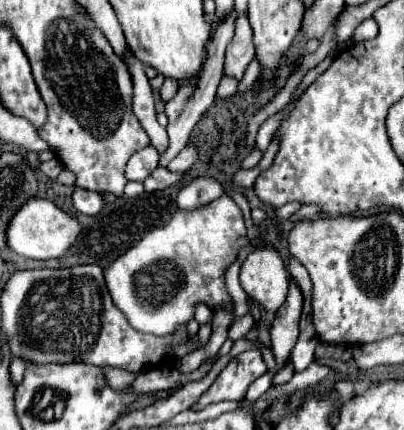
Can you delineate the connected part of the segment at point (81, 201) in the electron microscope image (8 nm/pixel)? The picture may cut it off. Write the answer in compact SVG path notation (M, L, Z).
M75 188L73 194L71 194L71 200L73 200L73 208L81 214L97 214L101 208L103 208L103 202L101 202L101 196L99 192L91 192L91 190L83 190L83 188Z

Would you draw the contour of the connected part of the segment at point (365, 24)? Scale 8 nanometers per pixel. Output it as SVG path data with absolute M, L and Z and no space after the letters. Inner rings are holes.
M367 18L367 20L363 20L363 22L357 26L357 30L353 32L353 42L369 40L369 38L373 38L375 34L377 34L377 24L375 24L373 18Z

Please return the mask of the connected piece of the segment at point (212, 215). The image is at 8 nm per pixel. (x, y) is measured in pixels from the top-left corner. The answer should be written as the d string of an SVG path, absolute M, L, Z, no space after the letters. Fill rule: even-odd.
M227 194L221 198L201 206L193 212L175 212L175 218L167 222L167 226L159 230L151 230L151 234L145 234L143 240L139 240L127 254L117 258L107 270L105 270L105 282L111 290L111 298L115 306L127 314L127 320L131 320L131 326L141 332L149 332L155 336L165 336L175 330L179 324L187 324L193 318L193 306L195 302L205 302L207 306L219 306L219 304L231 304L231 298L225 290L223 274L225 268L235 260L241 246L247 244L245 238L245 224L243 214L235 200Z

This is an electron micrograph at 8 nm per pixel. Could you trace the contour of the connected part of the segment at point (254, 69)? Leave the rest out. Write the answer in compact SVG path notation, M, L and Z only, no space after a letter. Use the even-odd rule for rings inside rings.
M254 59L247 70L245 71L243 80L238 84L239 90L237 92L245 92L249 86L259 77L261 70L261 64L257 59Z

